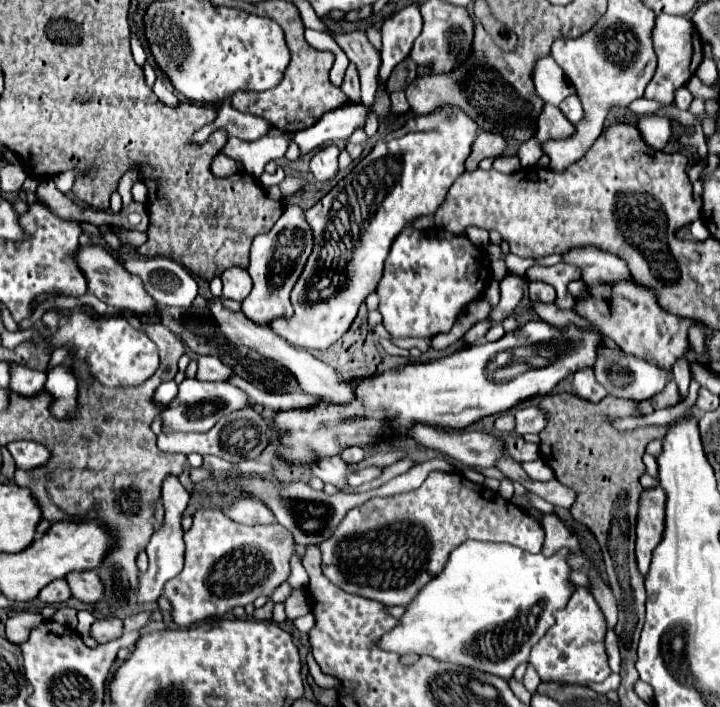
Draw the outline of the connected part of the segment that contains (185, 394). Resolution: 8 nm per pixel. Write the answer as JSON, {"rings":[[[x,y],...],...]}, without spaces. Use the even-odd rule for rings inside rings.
{"rings":[[[186,378],[178,386],[176,398],[168,402],[164,410],[158,414],[162,420],[162,432],[208,432],[222,416],[248,406],[248,400],[250,398],[232,384],[200,382],[196,378],[194,380]]]}

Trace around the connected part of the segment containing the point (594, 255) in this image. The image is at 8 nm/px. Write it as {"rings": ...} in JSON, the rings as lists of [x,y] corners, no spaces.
{"rings":[[[596,246],[572,248],[566,254],[562,254],[562,260],[566,264],[578,266],[582,270],[582,280],[586,284],[630,278],[628,266],[624,266],[624,262],[618,256],[612,256],[610,252],[604,252]]]}

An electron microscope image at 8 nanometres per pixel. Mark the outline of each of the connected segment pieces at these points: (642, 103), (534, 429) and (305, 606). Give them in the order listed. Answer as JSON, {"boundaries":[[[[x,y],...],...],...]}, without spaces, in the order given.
{"boundaries":[[[[640,98],[640,100],[634,100],[630,106],[628,106],[632,112],[636,112],[636,114],[644,114],[644,112],[652,112],[652,110],[658,110],[660,108],[660,104],[652,104],[650,100],[644,100],[644,98]]],[[[524,406],[524,408],[516,410],[516,428],[514,428],[514,434],[518,434],[518,436],[540,434],[544,424],[546,424],[544,412],[538,406]]],[[[293,589],[284,601],[287,619],[296,619],[311,611],[312,604],[307,593],[301,589]]]]}

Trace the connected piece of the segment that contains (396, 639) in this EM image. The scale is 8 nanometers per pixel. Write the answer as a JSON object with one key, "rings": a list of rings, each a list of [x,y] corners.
{"rings":[[[468,540],[452,552],[442,576],[436,576],[436,580],[420,590],[416,600],[400,618],[400,624],[382,636],[380,648],[398,652],[402,656],[410,652],[416,652],[418,656],[428,654],[436,660],[470,666],[508,680],[518,664],[528,662],[532,646],[546,634],[550,626],[554,626],[554,612],[562,610],[574,592],[568,556],[570,552],[566,548],[554,556],[544,556],[528,554],[510,544],[484,544],[478,540]]]}

